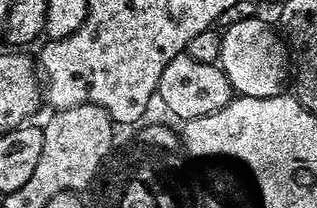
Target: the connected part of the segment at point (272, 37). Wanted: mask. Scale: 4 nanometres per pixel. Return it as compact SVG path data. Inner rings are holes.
M244 17L222 33L219 67L241 97L266 99L285 92L284 80L290 77L290 54L287 44L275 28L256 17Z

